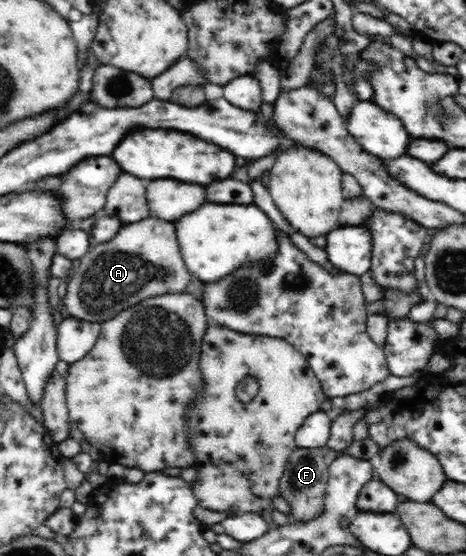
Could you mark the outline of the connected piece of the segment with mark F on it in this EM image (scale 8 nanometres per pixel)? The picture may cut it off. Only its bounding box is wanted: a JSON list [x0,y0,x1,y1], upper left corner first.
[280,446,336,523]

